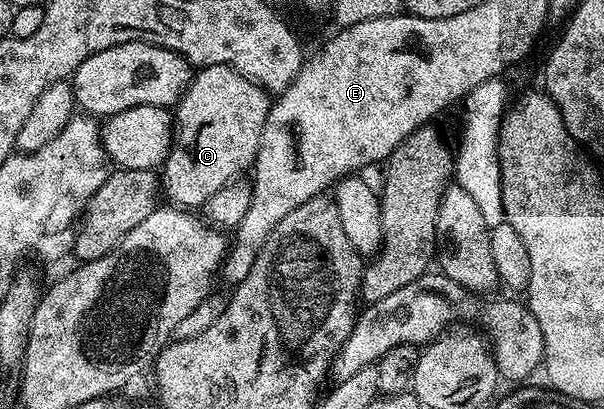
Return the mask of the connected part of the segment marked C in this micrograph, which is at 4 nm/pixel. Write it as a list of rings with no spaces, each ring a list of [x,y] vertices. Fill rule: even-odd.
[[[218,64],[217,66],[209,66],[208,68],[200,68],[192,75],[191,83],[187,85],[186,90],[183,91],[183,96],[180,98],[177,107],[173,112],[173,143],[171,145],[171,153],[167,155],[167,159],[163,161],[161,165],[161,188],[165,193],[168,201],[174,202],[176,205],[182,206],[188,210],[195,210],[199,207],[206,205],[209,198],[213,198],[213,194],[217,194],[217,190],[221,190],[221,186],[225,186],[231,180],[242,177],[243,172],[252,167],[255,163],[255,155],[259,149],[259,143],[261,142],[261,130],[265,130],[265,118],[269,118],[269,110],[273,103],[272,97],[269,95],[266,88],[263,88],[260,84],[249,79],[247,76],[242,76],[237,70],[233,70],[227,64]]]

